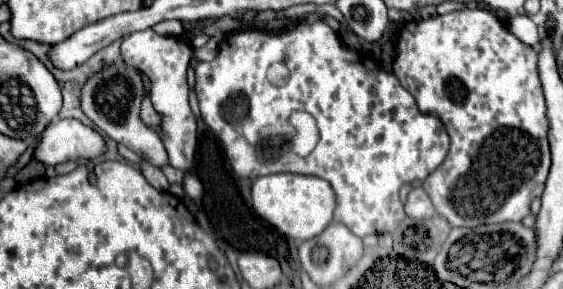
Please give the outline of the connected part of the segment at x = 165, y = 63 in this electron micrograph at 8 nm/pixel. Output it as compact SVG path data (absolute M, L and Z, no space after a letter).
M141 30L127 36L121 44L121 56L125 64L135 66L143 74L149 76L153 88L151 88L151 102L155 110L163 116L161 124L161 140L169 154L169 164L179 170L189 170L195 164L195 150L197 150L197 122L189 106L189 84L187 84L187 68L189 58L193 54L193 48L185 44L181 38L161 36L157 32Z

